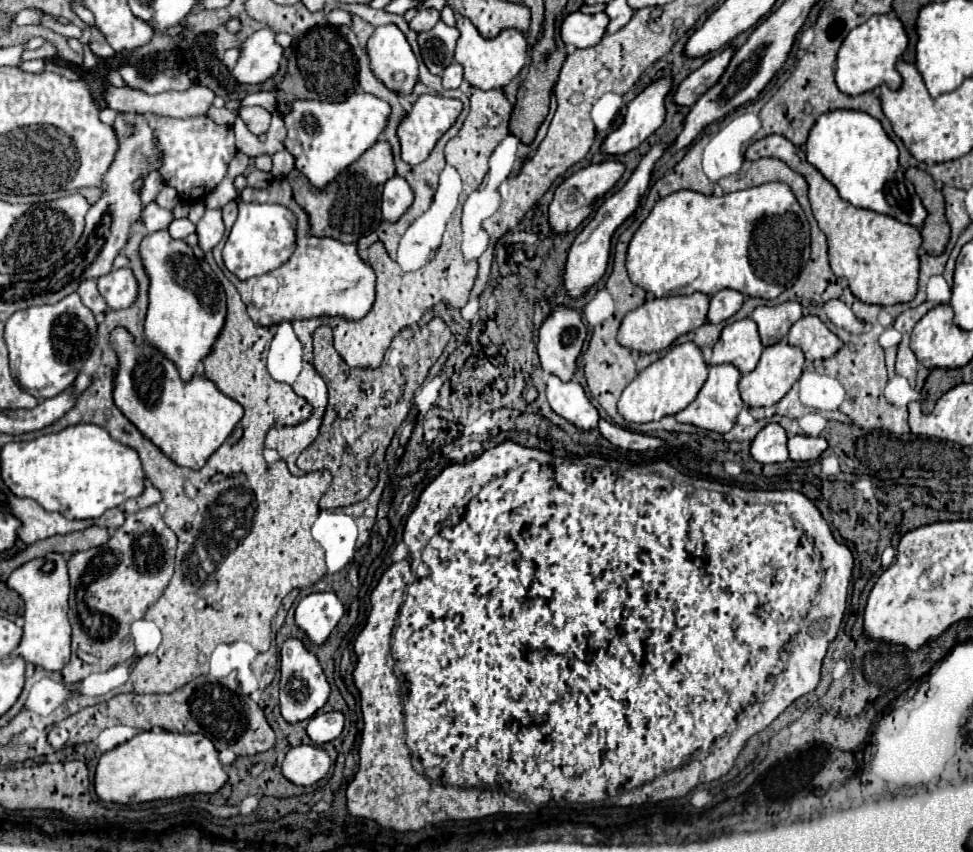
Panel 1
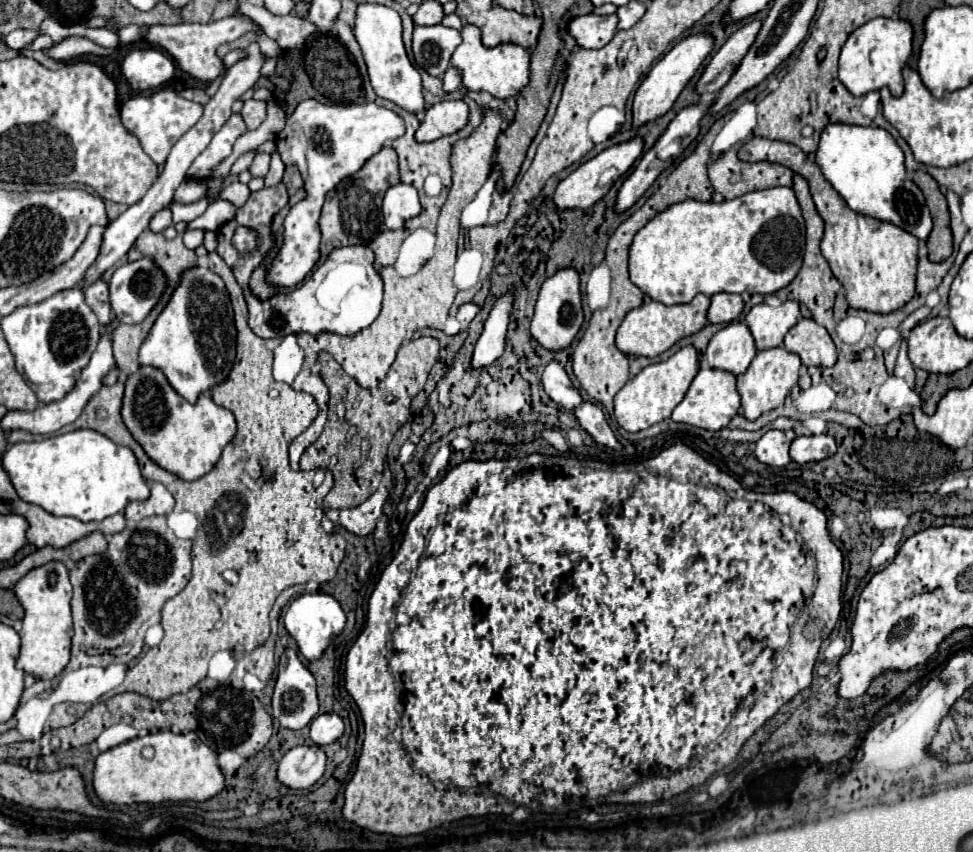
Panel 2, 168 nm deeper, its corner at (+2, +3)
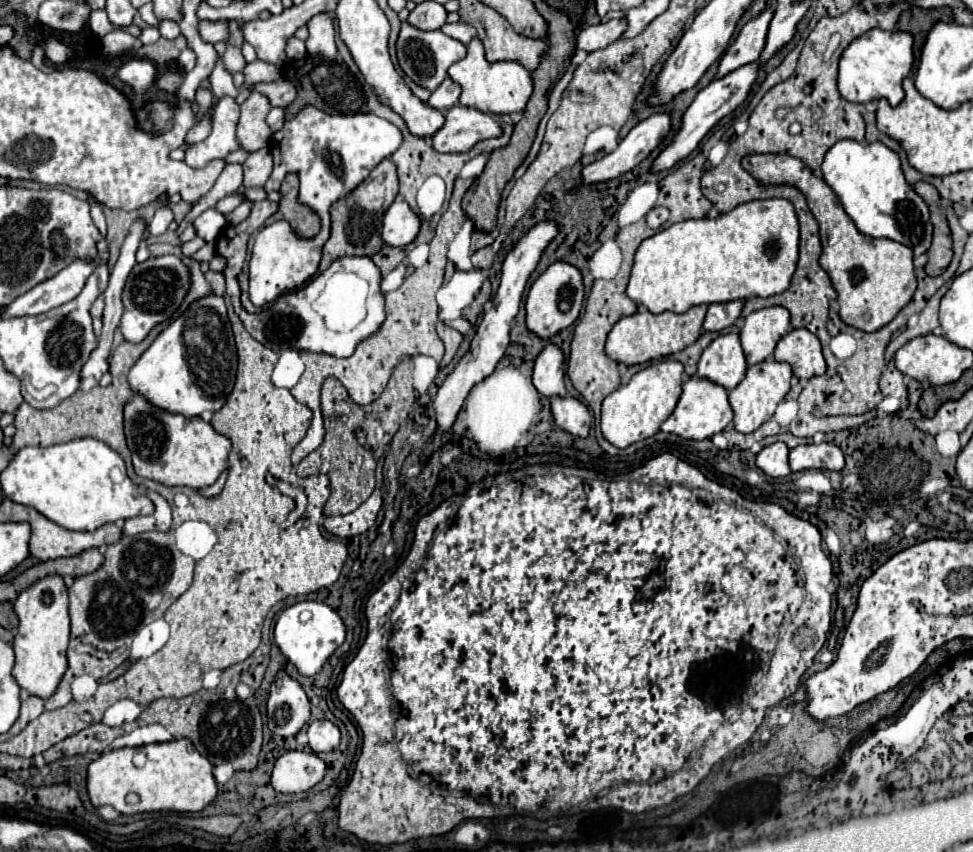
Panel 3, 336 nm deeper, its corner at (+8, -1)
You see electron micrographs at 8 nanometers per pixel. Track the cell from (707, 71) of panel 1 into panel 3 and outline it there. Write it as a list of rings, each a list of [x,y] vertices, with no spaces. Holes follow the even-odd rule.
[[[764,9],[758,17],[754,17],[742,27],[736,41],[722,55],[716,77],[724,77],[746,63],[758,61],[762,49],[766,47],[766,33],[772,17],[774,17],[774,9]]]

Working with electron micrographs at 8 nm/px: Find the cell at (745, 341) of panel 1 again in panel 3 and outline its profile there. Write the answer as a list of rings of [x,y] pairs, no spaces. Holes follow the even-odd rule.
[[[738,333],[716,337],[702,353],[698,363],[698,377],[708,379],[726,391],[734,389],[746,373],[746,357]]]

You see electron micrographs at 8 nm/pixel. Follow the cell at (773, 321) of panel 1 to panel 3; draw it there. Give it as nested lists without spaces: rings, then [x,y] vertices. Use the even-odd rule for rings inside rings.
[[[766,307],[750,313],[740,331],[746,363],[756,365],[772,357],[776,343],[788,333],[788,329],[790,313],[782,307]]]

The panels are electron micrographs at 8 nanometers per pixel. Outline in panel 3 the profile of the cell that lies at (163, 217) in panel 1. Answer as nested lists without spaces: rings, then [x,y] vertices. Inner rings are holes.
[[[168,205],[158,207],[156,213],[154,213],[154,217],[152,217],[152,221],[150,221],[150,225],[148,225],[150,235],[162,235],[162,233],[168,229],[168,225],[170,225],[172,221],[174,221],[172,209],[170,209]]]

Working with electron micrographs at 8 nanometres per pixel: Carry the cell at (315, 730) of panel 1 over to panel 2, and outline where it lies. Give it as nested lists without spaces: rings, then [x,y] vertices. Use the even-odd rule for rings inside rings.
[[[336,713],[316,715],[310,723],[310,739],[316,745],[328,745],[340,739],[344,733],[344,723]]]

